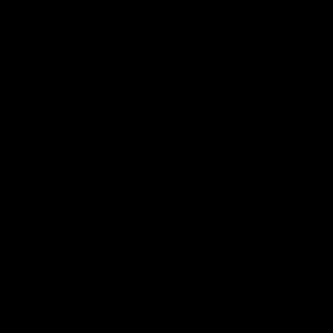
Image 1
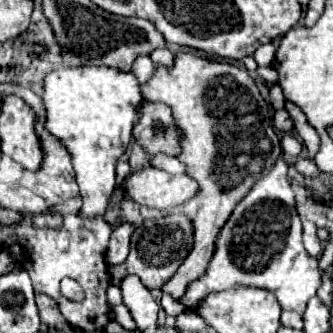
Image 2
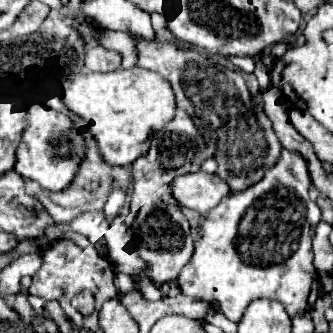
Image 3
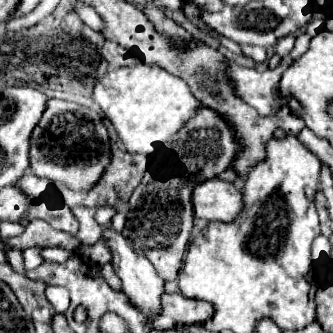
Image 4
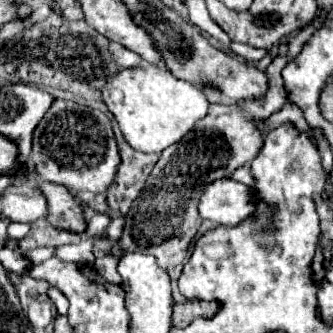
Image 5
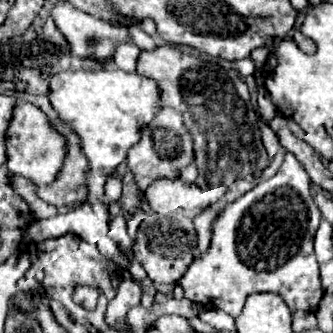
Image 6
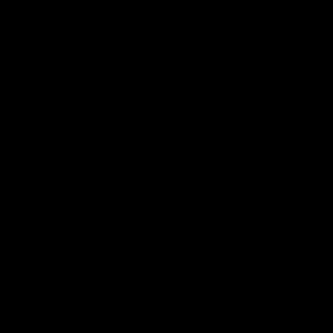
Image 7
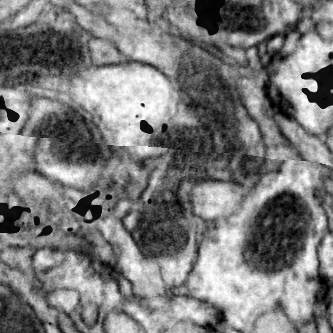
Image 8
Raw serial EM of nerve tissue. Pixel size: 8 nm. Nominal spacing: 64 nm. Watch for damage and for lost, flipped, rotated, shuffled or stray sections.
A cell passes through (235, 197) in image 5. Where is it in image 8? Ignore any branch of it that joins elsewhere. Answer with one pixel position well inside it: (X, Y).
(210, 200)

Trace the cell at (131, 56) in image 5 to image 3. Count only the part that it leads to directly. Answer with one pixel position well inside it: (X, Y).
(97, 59)

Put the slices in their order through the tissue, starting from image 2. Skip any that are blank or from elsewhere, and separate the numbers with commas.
2, 6, 3, 8, 4, 5

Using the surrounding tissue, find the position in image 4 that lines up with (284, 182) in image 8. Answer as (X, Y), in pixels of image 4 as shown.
(275, 180)

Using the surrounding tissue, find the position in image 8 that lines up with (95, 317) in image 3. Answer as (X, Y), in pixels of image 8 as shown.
(99, 324)

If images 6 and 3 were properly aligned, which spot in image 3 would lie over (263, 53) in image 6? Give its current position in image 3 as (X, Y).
(267, 54)

